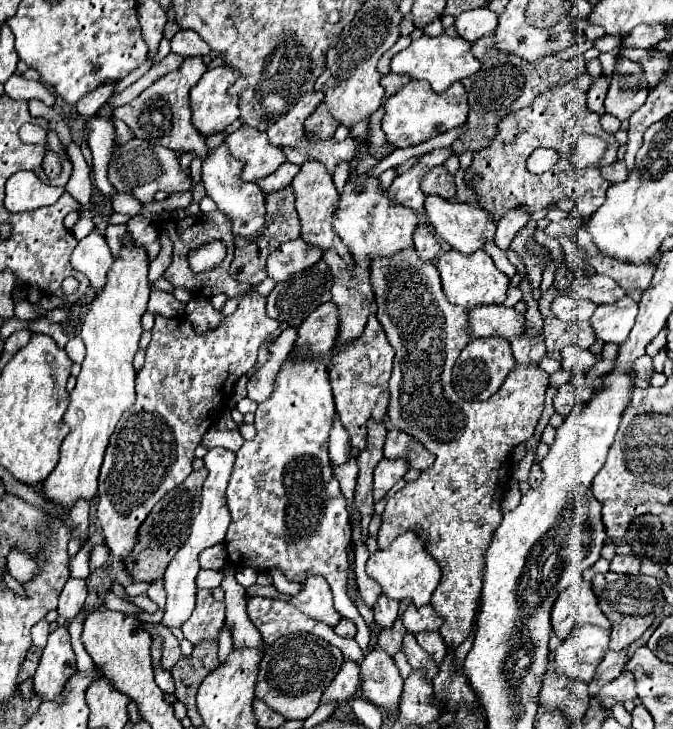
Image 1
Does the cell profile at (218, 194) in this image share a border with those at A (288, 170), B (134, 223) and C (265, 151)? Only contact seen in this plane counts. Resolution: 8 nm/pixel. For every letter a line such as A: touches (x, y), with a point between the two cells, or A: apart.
A: touches (260, 187)
B: apart
C: touches (239, 159)

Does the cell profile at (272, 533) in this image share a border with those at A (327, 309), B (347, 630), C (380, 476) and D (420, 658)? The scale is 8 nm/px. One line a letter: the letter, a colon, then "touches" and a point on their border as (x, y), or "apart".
A: touches (299, 350)
B: touches (353, 623)
C: apart
D: apart

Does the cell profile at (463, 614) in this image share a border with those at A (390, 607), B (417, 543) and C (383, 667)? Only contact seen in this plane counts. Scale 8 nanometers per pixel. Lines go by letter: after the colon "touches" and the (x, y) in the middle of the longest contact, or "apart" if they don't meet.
A: apart
B: touches (429, 553)
C: apart

